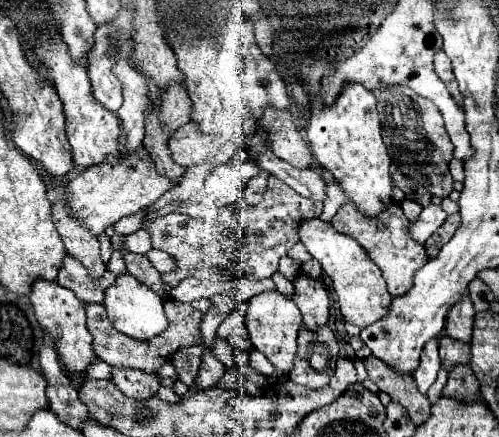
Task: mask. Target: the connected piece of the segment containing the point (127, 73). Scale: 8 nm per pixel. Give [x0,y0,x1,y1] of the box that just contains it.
[114,62,148,152]

